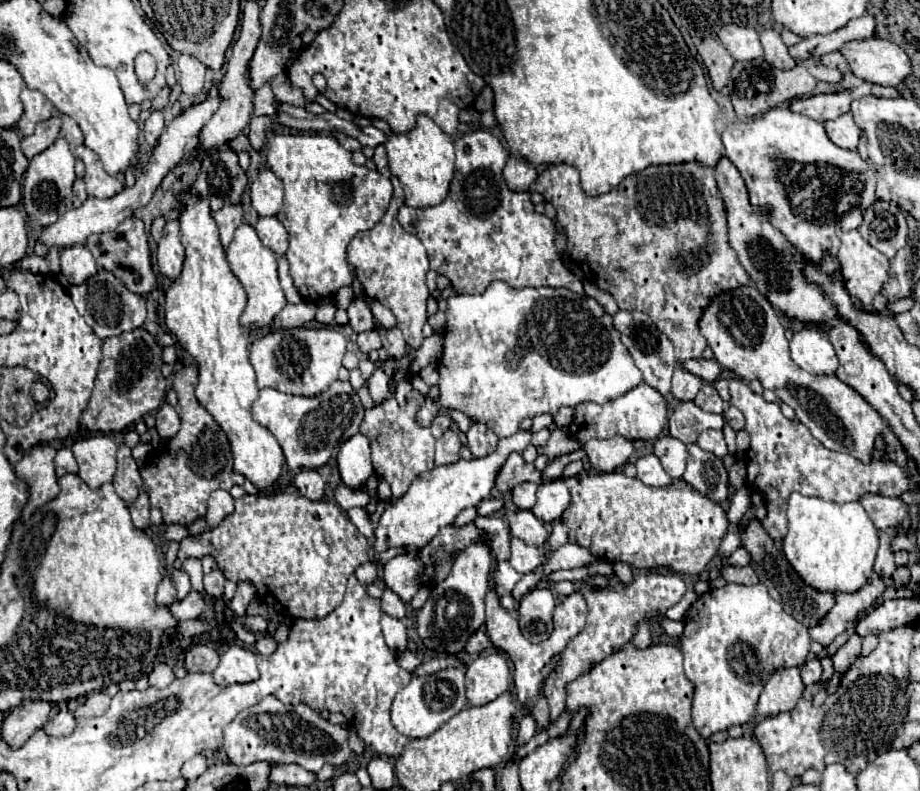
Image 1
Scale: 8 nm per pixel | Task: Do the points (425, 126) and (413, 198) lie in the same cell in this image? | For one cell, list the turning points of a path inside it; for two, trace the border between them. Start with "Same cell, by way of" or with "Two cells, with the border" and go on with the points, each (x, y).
Same cell, by way of (435, 156), (410, 172), (415, 198)

